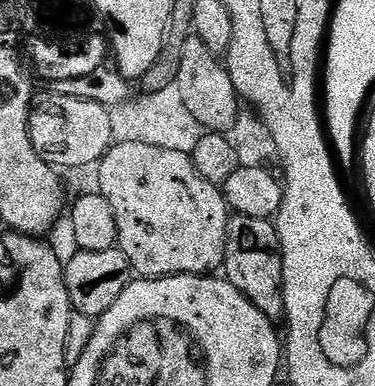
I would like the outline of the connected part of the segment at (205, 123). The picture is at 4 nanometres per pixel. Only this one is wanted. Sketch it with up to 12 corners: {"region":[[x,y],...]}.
{"region":[[197,36],[175,81],[199,127],[226,134],[241,98],[226,64]]}

